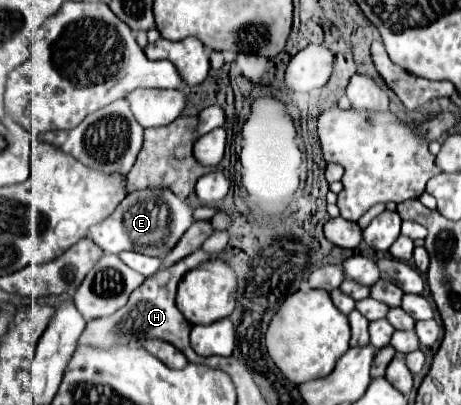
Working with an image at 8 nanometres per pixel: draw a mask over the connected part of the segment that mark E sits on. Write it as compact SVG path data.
M145 188L129 192L121 200L121 204L113 210L113 214L109 214L101 224L91 226L87 236L107 254L133 250L163 260L175 248L175 244L181 240L181 236L193 222L195 222L193 208L189 206L187 200L179 198L177 194L165 188Z

